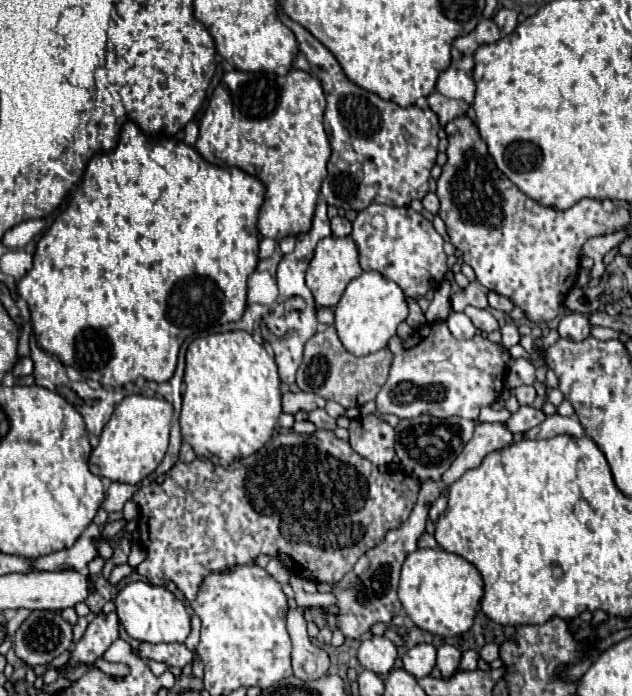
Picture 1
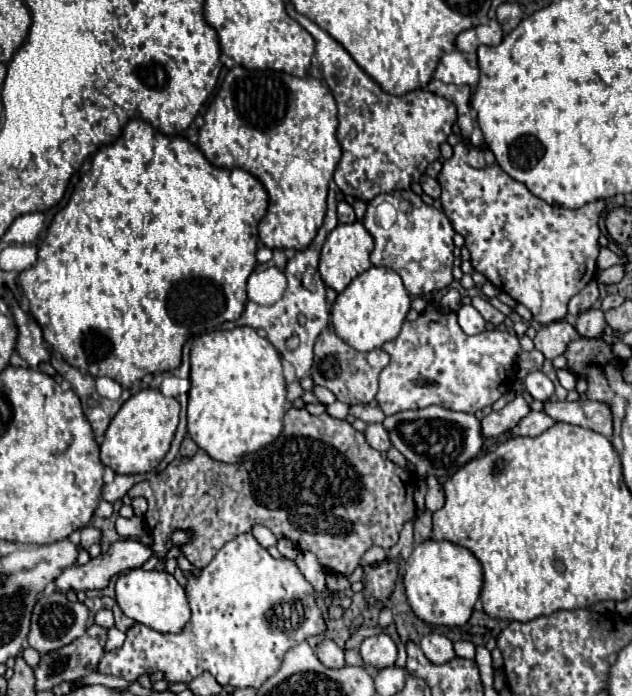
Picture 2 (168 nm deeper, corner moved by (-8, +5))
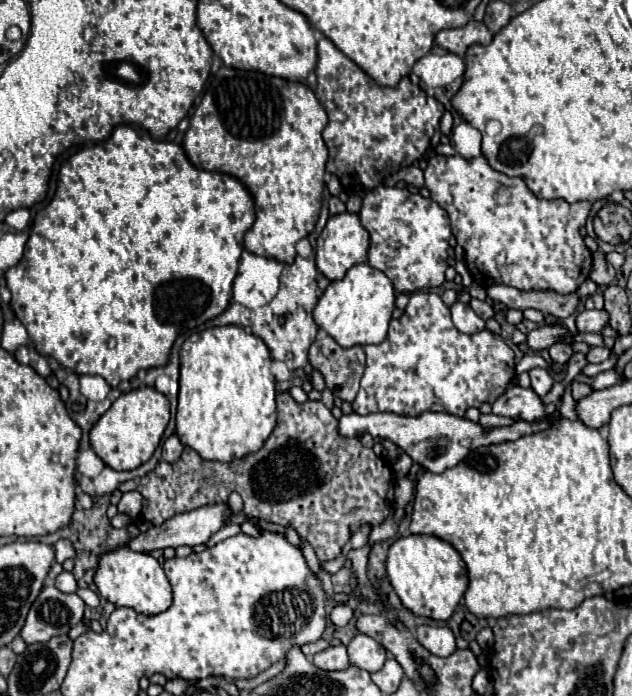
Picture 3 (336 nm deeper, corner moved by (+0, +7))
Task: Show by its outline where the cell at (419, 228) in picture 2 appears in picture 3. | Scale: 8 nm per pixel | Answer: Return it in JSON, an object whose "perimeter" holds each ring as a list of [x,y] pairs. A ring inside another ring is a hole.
{"perimeter":[[[376,186],[364,196],[360,220],[370,234],[368,264],[382,270],[392,280],[396,292],[412,294],[444,284],[444,272],[448,268],[446,252],[452,230],[448,214],[432,198],[400,188]]]}

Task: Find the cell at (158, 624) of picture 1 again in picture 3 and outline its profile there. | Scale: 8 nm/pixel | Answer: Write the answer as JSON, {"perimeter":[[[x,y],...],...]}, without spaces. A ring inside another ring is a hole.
{"perimeter":[[[126,544],[116,546],[98,556],[98,566],[94,572],[94,584],[102,598],[112,602],[114,606],[128,606],[142,614],[158,614],[164,612],[172,604],[172,588],[170,582],[158,564],[158,560],[144,552],[134,552]]]}

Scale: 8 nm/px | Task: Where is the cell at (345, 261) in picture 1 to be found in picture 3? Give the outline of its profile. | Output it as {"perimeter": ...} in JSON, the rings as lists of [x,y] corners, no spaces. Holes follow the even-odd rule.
{"perimeter":[[[350,212],[334,214],[328,218],[322,234],[318,236],[316,266],[328,280],[340,280],[348,268],[352,268],[354,264],[366,262],[368,246],[370,246],[370,238],[368,238],[366,228],[360,224],[358,214],[350,214]]]}

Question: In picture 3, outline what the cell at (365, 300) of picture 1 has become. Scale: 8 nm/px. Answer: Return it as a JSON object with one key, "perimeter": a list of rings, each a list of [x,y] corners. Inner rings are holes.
{"perimeter":[[[370,264],[352,266],[342,280],[332,280],[320,296],[312,316],[320,330],[332,336],[340,346],[368,346],[386,340],[388,322],[394,310],[394,288],[388,276]]]}

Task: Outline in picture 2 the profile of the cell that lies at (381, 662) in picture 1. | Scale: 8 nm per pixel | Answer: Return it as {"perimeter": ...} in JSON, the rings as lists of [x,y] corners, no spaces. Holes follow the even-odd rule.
{"perimeter":[[[384,632],[364,638],[360,646],[360,654],[368,666],[388,668],[388,666],[394,666],[396,662],[396,642],[392,640],[392,636]]]}

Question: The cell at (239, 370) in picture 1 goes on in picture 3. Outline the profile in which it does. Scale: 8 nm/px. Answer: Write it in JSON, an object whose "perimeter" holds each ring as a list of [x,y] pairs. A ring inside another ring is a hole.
{"perimeter":[[[214,326],[192,334],[180,348],[180,392],[176,412],[176,434],[184,446],[196,450],[204,460],[230,462],[258,452],[276,426],[276,380],[270,374],[270,350],[254,334],[240,326]]]}

